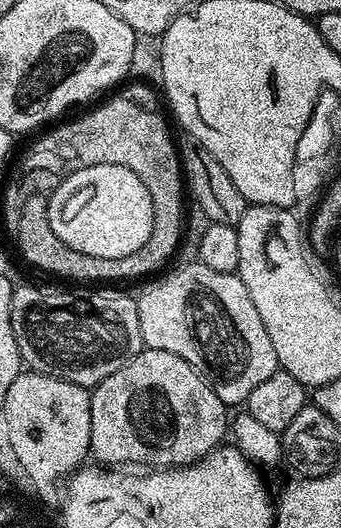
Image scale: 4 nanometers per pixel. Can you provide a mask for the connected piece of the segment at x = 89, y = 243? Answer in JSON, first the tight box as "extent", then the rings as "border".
{"extent":[48,165,153,259],"border":[[[96,165],[83,167],[79,171],[62,176],[53,194],[48,194],[49,222],[51,231],[67,243],[75,251],[83,251],[83,255],[95,255],[99,259],[119,259],[123,255],[131,255],[131,251],[139,251],[153,230],[153,197],[143,187],[143,179],[135,175],[127,167],[118,165]]]}

